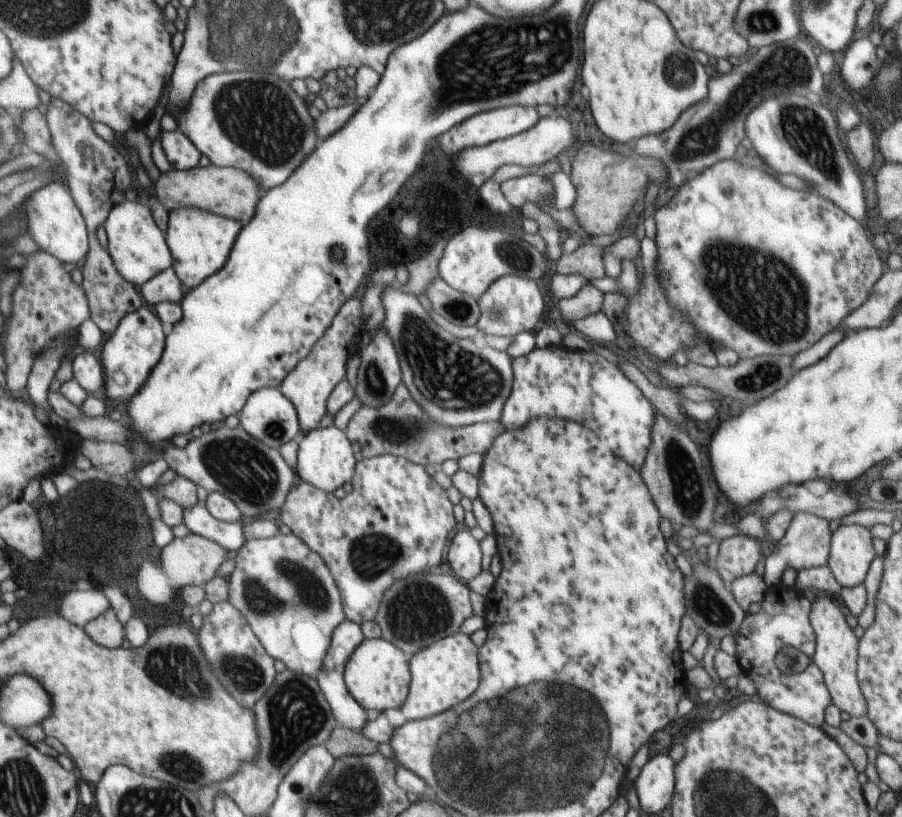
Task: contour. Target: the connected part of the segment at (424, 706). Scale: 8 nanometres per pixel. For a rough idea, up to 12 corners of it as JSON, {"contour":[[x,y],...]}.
{"contour":[[458,632],[413,654],[402,721],[479,688],[479,647]]}

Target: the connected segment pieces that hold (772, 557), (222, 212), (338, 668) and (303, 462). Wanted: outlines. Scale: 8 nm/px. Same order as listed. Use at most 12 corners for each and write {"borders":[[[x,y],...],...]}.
{"borders":[[[794,514],[784,538],[772,545],[763,579],[767,588],[782,572],[826,565],[830,523]],[[210,164],[161,173],[154,197],[168,212],[194,207],[252,220],[259,184]],[[344,620],[334,630],[316,674],[339,729],[359,731],[366,711],[342,673],[364,640],[361,626]],[[335,425],[299,438],[294,471],[333,493],[351,480],[351,440]]]}

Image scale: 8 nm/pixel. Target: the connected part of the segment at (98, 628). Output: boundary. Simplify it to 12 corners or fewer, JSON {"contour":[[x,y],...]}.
{"contour":[[110,607],[83,628],[98,646],[124,644],[123,624]]}

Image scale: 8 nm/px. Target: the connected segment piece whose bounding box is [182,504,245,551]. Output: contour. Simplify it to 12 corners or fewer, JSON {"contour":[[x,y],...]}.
{"contour":[[200,504],[183,507],[191,533],[229,551],[245,543],[242,521],[218,520]]}

